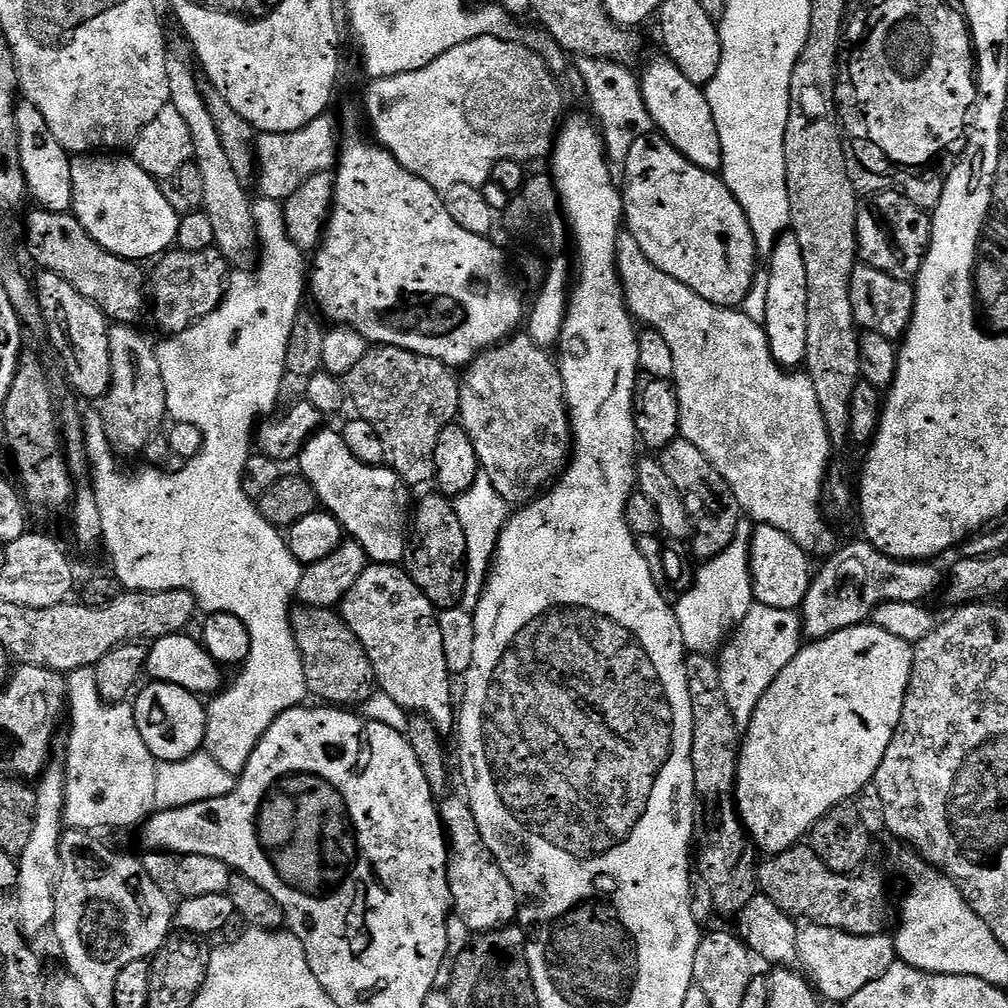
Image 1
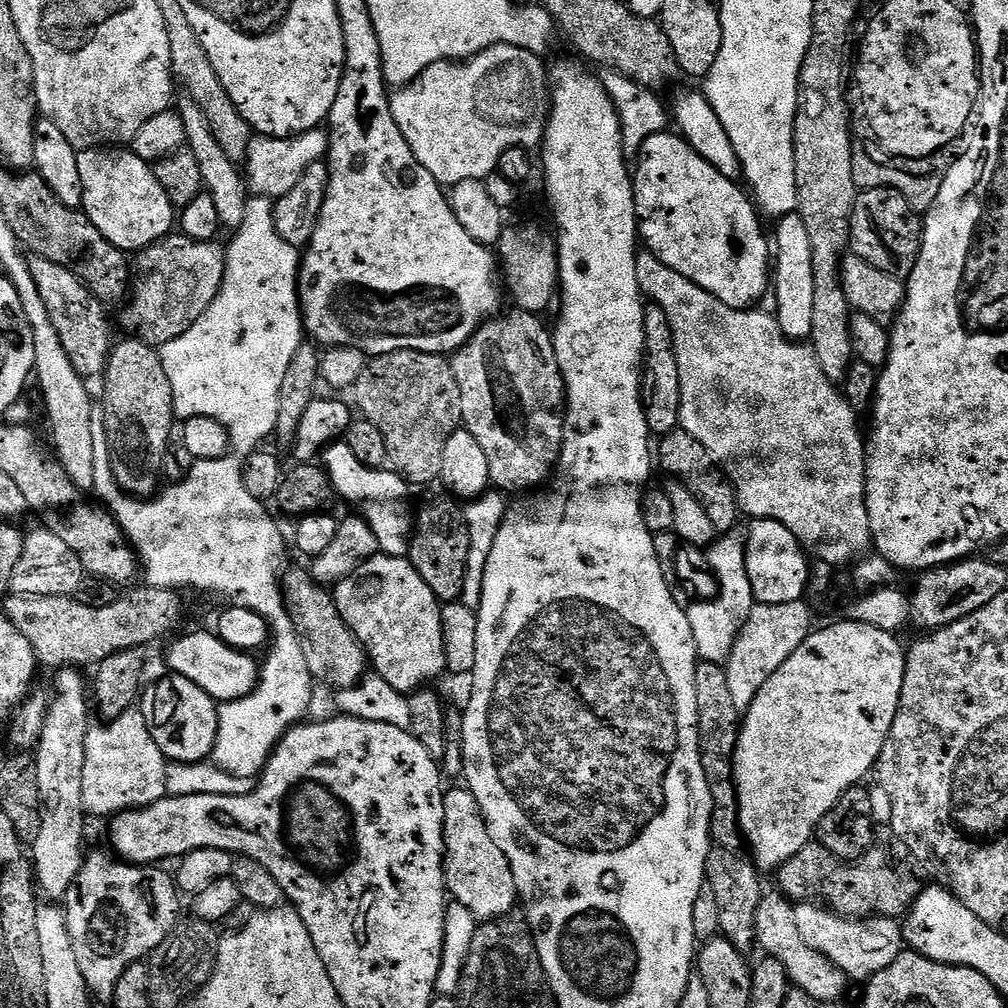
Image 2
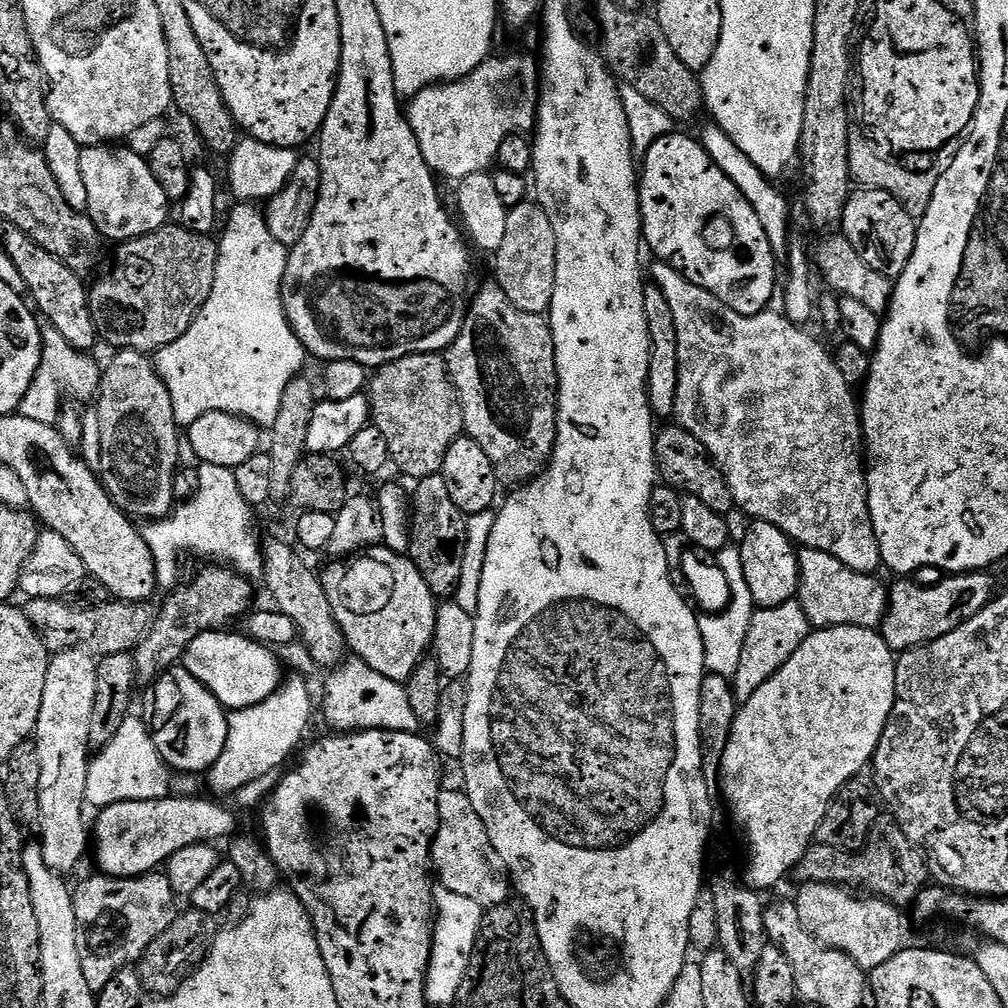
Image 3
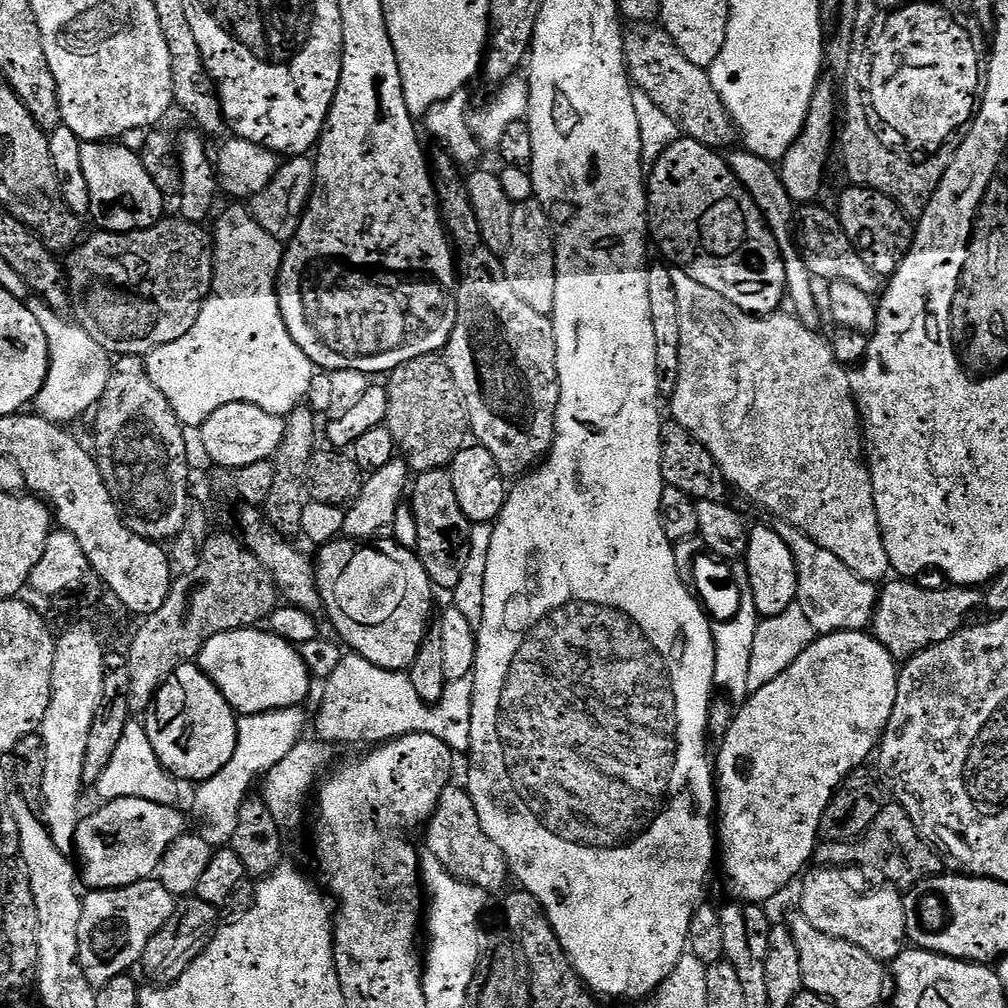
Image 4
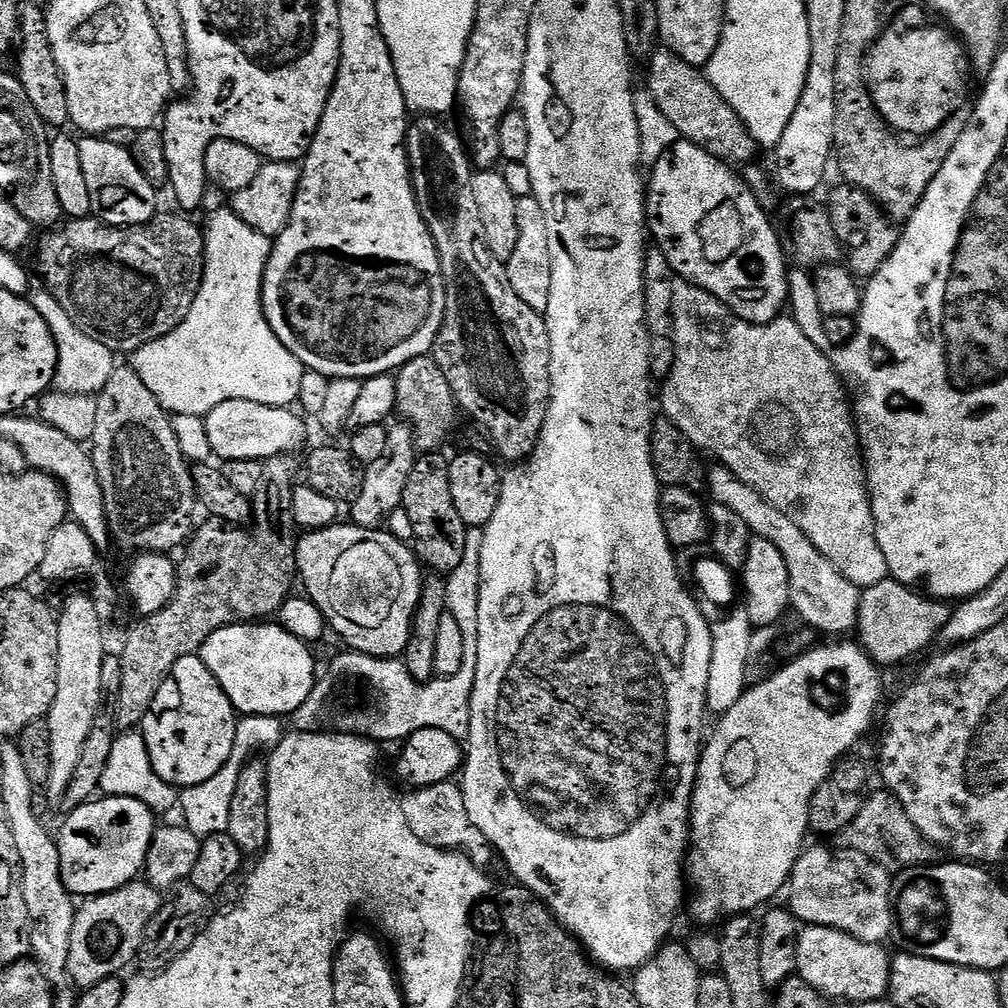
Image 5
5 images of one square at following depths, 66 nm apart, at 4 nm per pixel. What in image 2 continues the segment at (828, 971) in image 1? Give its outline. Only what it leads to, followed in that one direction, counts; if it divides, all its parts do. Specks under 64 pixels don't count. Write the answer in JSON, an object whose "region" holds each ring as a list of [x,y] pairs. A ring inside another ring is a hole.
{"region":[[[816,902],[797,903],[796,921],[802,942],[806,942],[806,946],[838,966],[838,970],[842,970],[852,982],[867,982],[874,974],[886,970],[886,966],[890,966],[890,962],[900,956],[906,944],[904,929],[895,919],[880,916],[871,919],[844,919]]]}

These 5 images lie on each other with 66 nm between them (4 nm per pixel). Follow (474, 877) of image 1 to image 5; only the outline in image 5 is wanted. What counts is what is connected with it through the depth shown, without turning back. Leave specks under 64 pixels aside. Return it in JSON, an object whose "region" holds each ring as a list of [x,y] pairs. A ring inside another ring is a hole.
{"region":[[[459,783],[432,784],[428,788],[417,788],[409,793],[402,800],[404,813],[410,822],[410,830],[414,830],[414,834],[418,834],[422,842],[435,848],[444,848],[448,852],[462,852],[481,866],[488,866],[492,856],[494,860],[492,845],[484,837],[482,830],[474,826],[470,810],[466,810],[464,789]]]}

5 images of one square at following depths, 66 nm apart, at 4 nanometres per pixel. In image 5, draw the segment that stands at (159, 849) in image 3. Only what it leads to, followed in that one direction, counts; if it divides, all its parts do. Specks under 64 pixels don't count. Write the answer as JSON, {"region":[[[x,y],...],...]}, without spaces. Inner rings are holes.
{"region":[[[121,796],[93,798],[88,803],[67,813],[63,818],[65,820],[60,828],[60,836],[58,832],[58,847],[65,884],[73,897],[91,898],[113,892],[133,883],[139,877],[136,875],[139,872],[141,875],[145,871],[154,837],[158,832],[158,823],[156,824],[158,816],[142,802]]]}

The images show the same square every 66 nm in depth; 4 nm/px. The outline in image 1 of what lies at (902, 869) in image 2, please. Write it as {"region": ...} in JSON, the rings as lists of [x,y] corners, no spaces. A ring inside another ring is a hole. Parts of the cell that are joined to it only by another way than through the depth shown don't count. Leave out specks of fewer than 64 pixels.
{"region":[[[808,844],[796,845],[765,860],[757,867],[759,891],[788,916],[806,918],[809,923],[855,936],[883,935],[891,922],[893,925],[896,912],[892,910],[882,871],[868,866],[855,876],[834,872]]]}

